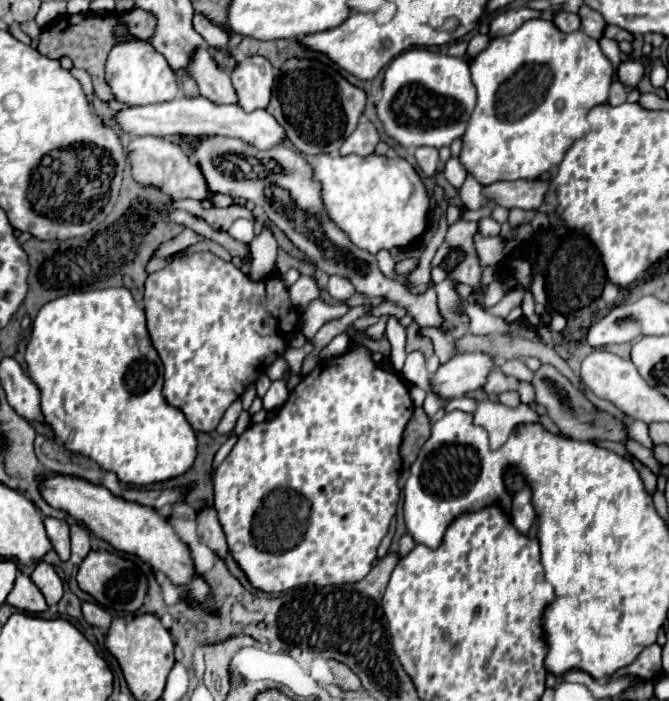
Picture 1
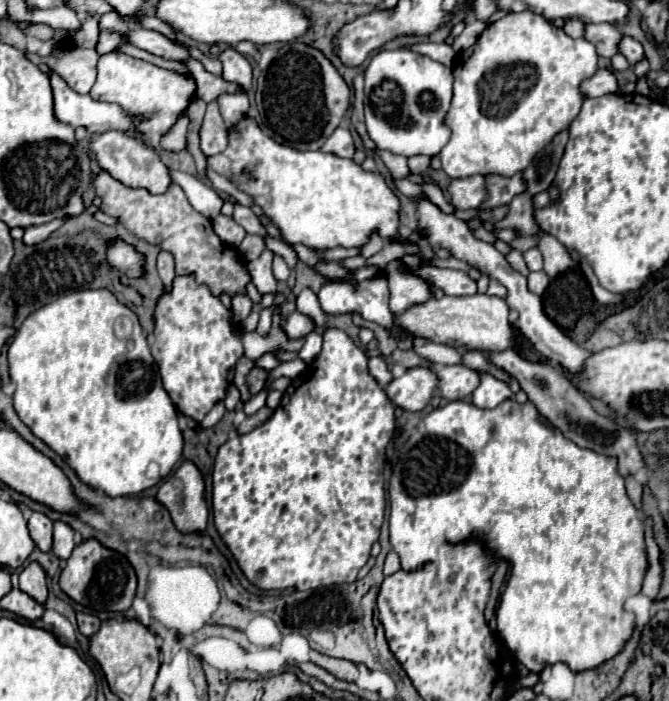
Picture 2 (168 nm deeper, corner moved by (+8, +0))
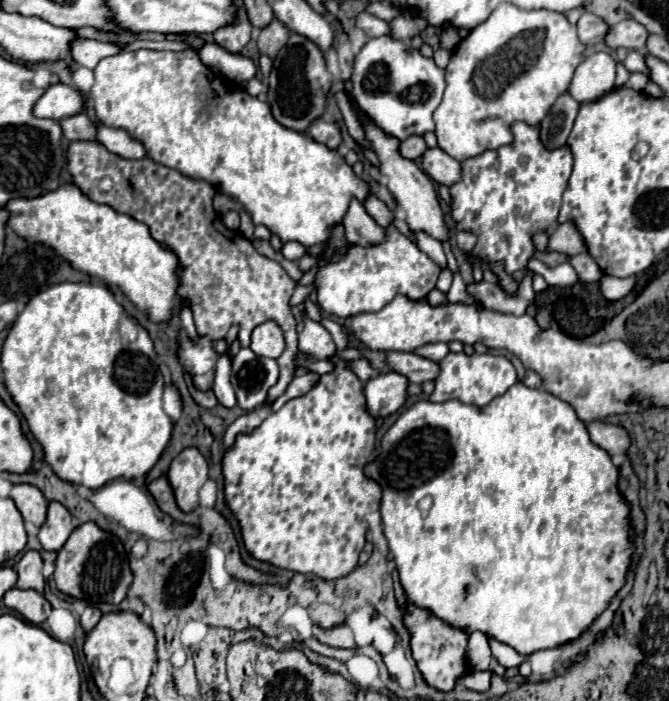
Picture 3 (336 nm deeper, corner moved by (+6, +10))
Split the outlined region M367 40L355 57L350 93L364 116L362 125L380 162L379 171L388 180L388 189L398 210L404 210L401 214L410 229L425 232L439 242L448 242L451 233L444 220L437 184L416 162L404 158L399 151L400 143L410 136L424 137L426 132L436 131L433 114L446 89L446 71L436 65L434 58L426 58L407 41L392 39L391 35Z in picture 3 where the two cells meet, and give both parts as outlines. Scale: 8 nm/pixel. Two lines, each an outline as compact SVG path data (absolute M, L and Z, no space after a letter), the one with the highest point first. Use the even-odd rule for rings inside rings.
M391 35L367 40L357 52L352 72L350 93L355 96L359 112L386 136L401 143L410 136L424 137L426 132L435 132L433 114L446 89L445 69L439 68L434 58L420 54L420 49L412 48L409 42L392 39Z
M364 118L362 125L368 140L372 142L373 152L376 153L380 162L379 171L388 180L388 189L398 205L398 210L401 208L404 210L404 214L401 214L410 229L413 232L425 232L432 238L439 240L439 242L450 241L451 233L448 226L446 226L446 220L444 220L437 184L425 174L424 169L416 166L416 162L400 155L399 147L401 142L399 140L386 136L384 132L380 131L380 128L374 126L370 119Z

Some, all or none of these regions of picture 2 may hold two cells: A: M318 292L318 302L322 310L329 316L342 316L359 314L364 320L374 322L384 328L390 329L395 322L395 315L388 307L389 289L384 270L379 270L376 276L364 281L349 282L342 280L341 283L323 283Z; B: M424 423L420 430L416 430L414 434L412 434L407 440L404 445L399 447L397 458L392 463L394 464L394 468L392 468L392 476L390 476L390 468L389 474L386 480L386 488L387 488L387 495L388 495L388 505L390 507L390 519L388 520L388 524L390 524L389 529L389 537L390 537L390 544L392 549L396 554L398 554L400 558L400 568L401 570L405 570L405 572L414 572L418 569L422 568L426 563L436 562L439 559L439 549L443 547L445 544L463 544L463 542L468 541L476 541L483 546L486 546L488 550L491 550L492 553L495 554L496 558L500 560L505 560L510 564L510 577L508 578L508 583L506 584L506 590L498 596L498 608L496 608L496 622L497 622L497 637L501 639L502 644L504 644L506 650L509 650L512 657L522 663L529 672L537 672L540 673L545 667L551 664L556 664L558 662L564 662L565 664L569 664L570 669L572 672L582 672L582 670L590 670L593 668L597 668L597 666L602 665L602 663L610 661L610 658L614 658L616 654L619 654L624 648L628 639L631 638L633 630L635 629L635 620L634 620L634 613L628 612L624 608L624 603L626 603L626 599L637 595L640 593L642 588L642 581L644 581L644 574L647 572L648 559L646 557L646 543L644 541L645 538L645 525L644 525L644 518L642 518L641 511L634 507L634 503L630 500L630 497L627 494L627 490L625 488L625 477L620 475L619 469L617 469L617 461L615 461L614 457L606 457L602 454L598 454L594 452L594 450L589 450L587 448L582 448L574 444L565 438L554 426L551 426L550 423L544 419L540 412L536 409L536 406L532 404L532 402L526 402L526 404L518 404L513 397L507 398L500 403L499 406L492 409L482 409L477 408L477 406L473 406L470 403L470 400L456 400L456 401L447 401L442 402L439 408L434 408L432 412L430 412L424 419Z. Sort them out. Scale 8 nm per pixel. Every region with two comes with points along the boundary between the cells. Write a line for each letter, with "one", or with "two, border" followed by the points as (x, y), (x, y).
A: one
B: one

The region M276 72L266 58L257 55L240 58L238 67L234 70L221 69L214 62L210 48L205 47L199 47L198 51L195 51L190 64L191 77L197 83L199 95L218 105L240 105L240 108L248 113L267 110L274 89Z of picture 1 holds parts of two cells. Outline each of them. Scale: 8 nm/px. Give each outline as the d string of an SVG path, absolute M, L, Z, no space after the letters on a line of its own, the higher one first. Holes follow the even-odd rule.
M199 47L195 51L191 57L190 73L203 98L218 105L238 105L238 94L235 93L230 73L218 67L210 48Z
M254 55L240 58L238 67L229 73L235 93L238 94L238 105L242 110L248 113L255 110L267 110L274 89L276 72L273 65L262 56Z

